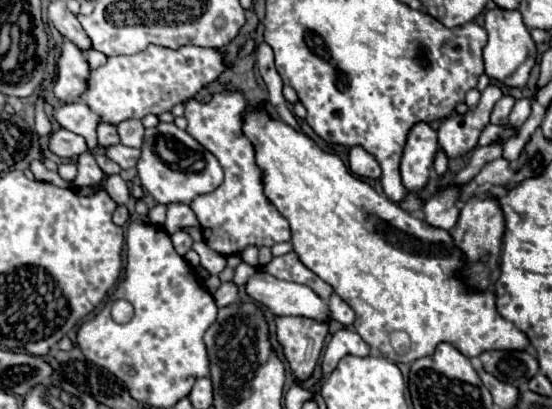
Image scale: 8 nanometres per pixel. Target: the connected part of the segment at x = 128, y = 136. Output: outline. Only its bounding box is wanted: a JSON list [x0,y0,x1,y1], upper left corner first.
[117,120,143,148]

